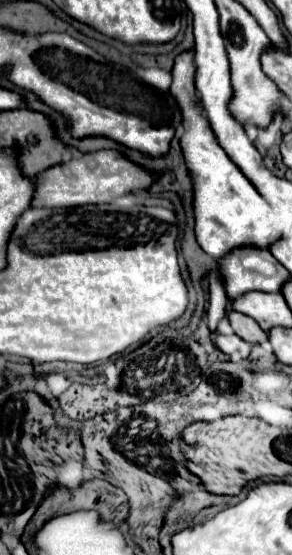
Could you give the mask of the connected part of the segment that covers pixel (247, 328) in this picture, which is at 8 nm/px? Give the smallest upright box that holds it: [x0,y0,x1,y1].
[228,311,268,343]

